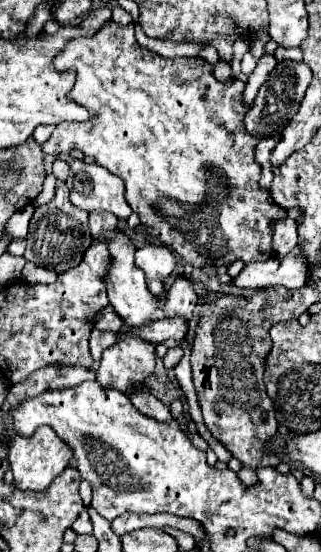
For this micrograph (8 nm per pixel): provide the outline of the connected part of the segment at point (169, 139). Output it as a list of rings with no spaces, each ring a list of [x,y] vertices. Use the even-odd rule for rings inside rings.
[[[108,20],[98,32],[94,32],[94,36],[90,38],[74,38],[70,40],[64,50],[54,58],[54,66],[56,68],[74,68],[76,70],[76,84],[70,90],[68,98],[80,106],[84,106],[90,114],[94,114],[90,120],[86,122],[60,122],[58,126],[54,126],[54,132],[50,136],[48,142],[42,144],[42,150],[46,154],[70,154],[72,150],[82,152],[84,156],[96,160],[96,164],[108,168],[112,174],[120,176],[126,184],[128,190],[128,204],[130,208],[140,216],[140,222],[148,228],[150,236],[162,240],[164,244],[168,244],[170,248],[174,248],[174,252],[178,252],[184,262],[192,264],[192,266],[204,266],[208,262],[216,264],[216,266],[230,266],[234,260],[242,260],[242,262],[254,262],[254,260],[266,260],[272,256],[272,228],[270,228],[270,220],[276,218],[286,218],[284,210],[276,204],[270,202],[270,194],[264,192],[258,186],[260,180],[260,164],[254,160],[254,146],[258,144],[256,138],[252,138],[246,128],[244,128],[244,114],[246,114],[246,106],[242,112],[240,106],[240,98],[242,92],[246,88],[246,82],[234,78],[230,82],[218,82],[212,74],[212,64],[206,62],[204,58],[164,58],[156,52],[150,52],[146,48],[142,48],[136,42],[134,36],[134,24],[122,26],[116,24],[114,20]]]

